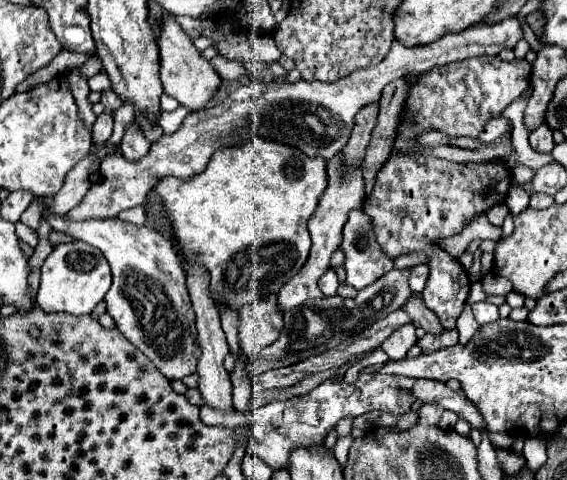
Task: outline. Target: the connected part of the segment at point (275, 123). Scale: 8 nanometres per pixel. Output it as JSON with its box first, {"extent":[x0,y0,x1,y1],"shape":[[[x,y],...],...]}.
{"extent":[67,17,523,221],"shape":[[[509,17],[497,25],[477,23],[461,33],[445,35],[443,39],[437,39],[429,45],[419,45],[411,49],[393,41],[391,51],[381,63],[373,65],[371,69],[359,69],[353,75],[333,83],[323,83],[323,81],[307,83],[299,79],[297,83],[255,81],[243,85],[235,89],[223,103],[189,113],[183,125],[171,135],[161,135],[161,139],[151,145],[147,157],[141,157],[141,161],[125,161],[125,157],[121,155],[105,157],[99,167],[101,173],[99,183],[91,185],[85,199],[67,215],[71,221],[111,219],[117,217],[119,211],[123,209],[143,205],[149,189],[153,189],[163,177],[191,179],[193,175],[201,173],[207,167],[211,153],[215,153],[217,149],[227,145],[229,147],[243,145],[243,131],[245,131],[245,141],[253,141],[253,137],[271,139],[295,147],[307,157],[323,157],[325,161],[329,161],[345,147],[353,129],[355,113],[367,103],[379,101],[381,91],[387,83],[409,73],[413,75],[427,73],[433,67],[447,65],[451,61],[463,61],[479,55],[499,55],[499,51],[503,49],[513,49],[513,45],[521,37],[523,33],[517,17]]]}

